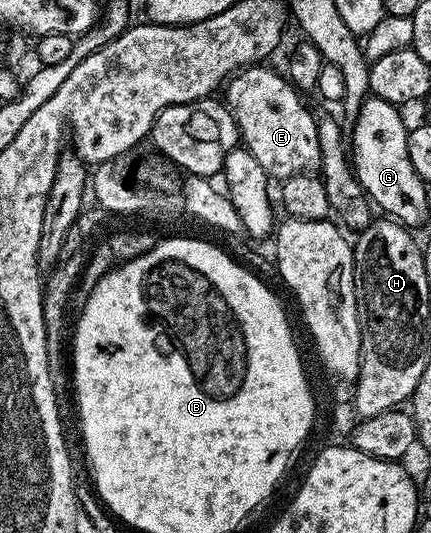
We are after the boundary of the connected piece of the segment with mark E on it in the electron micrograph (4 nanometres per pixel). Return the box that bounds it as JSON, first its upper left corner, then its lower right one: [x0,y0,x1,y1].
[225,65,321,181]

